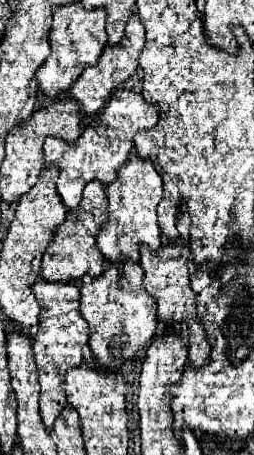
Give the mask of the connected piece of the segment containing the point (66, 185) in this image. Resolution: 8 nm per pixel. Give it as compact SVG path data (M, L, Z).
M118 90L110 96L110 102L106 108L96 116L94 126L88 126L80 138L70 146L64 140L58 138L46 138L44 142L44 156L48 158L48 164L56 164L60 168L60 176L56 182L56 190L62 196L62 202L68 210L78 208L82 202L82 190L90 180L98 180L104 186L112 184L116 180L118 170L126 164L130 158L130 150L134 144L134 136L138 132L150 130L158 124L158 112L152 104L148 104L140 94L132 90Z

